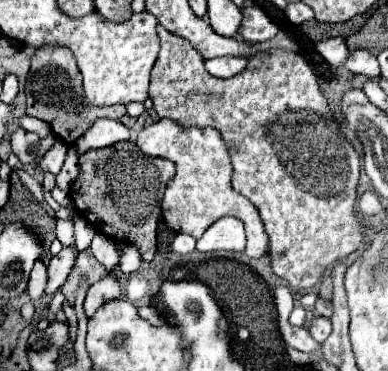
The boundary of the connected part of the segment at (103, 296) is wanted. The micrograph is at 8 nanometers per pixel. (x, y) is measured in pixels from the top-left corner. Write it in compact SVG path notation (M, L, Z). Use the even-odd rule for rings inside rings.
M108 274L106 278L98 280L96 284L90 286L88 294L86 294L86 300L84 300L84 312L88 318L94 316L94 312L104 304L104 302L110 302L110 300L116 300L120 296L120 284L118 284L118 278L114 274Z

